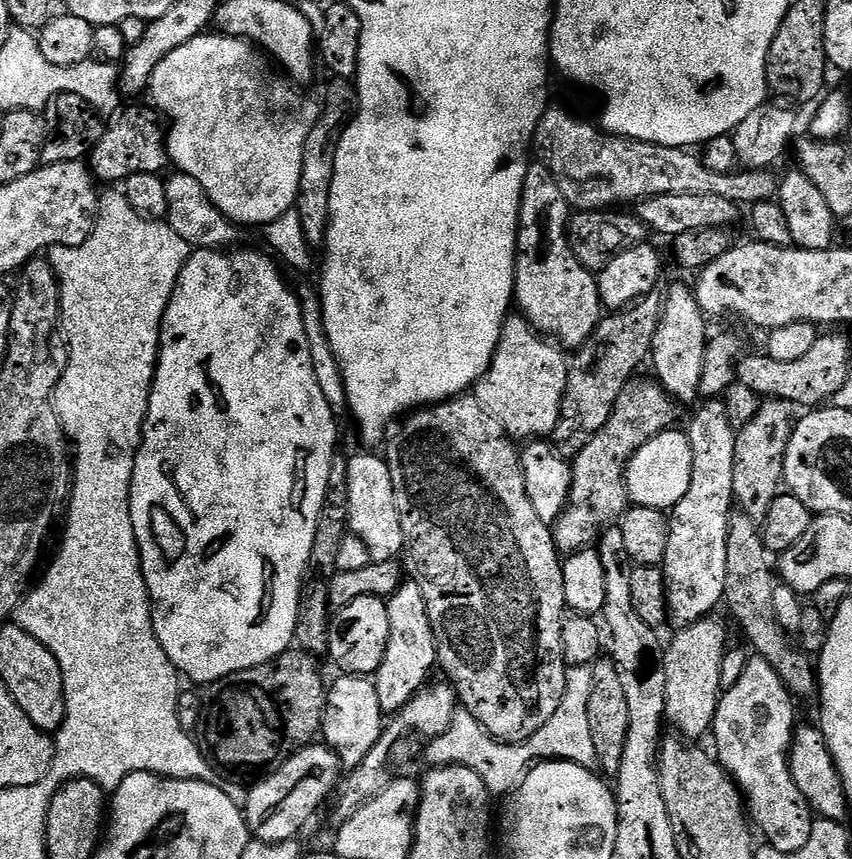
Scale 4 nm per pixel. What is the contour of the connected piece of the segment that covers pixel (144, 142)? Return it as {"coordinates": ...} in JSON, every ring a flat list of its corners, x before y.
{"coordinates":[[125,107,119,113,118,118,113,119,105,127,100,140,91,148,90,171,101,185,116,186,126,178,130,178,130,174,142,174,143,172,160,174,165,171,164,167,169,167,170,157,166,132,163,127,159,128,159,124,162,124,161,117,155,107,147,107]]}

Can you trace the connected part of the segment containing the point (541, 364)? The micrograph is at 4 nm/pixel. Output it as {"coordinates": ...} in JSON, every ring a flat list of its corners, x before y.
{"coordinates":[[512,314,505,320,492,365,487,374,476,381,474,395,485,410,494,414,509,437,520,442,551,437,558,426,560,400,564,397,568,376,569,361,566,356,564,360,563,354,555,343,537,332,523,315]]}

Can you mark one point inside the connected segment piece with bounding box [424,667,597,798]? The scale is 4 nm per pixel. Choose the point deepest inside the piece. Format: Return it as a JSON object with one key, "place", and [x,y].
{"place":[567,736]}

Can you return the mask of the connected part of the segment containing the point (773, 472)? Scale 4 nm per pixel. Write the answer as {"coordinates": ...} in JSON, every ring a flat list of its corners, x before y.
{"coordinates":[[765,399,758,414,736,434,734,454,734,500,739,511,750,519,762,522,774,498,781,495,784,484,784,455,794,427,793,405,787,400]]}

